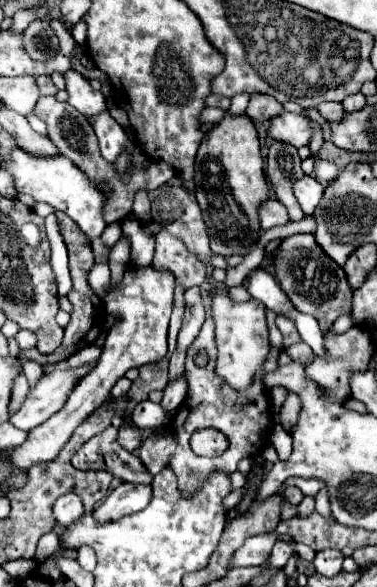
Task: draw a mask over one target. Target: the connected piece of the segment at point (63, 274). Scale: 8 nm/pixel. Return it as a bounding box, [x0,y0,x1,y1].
[45,214,71,296]

